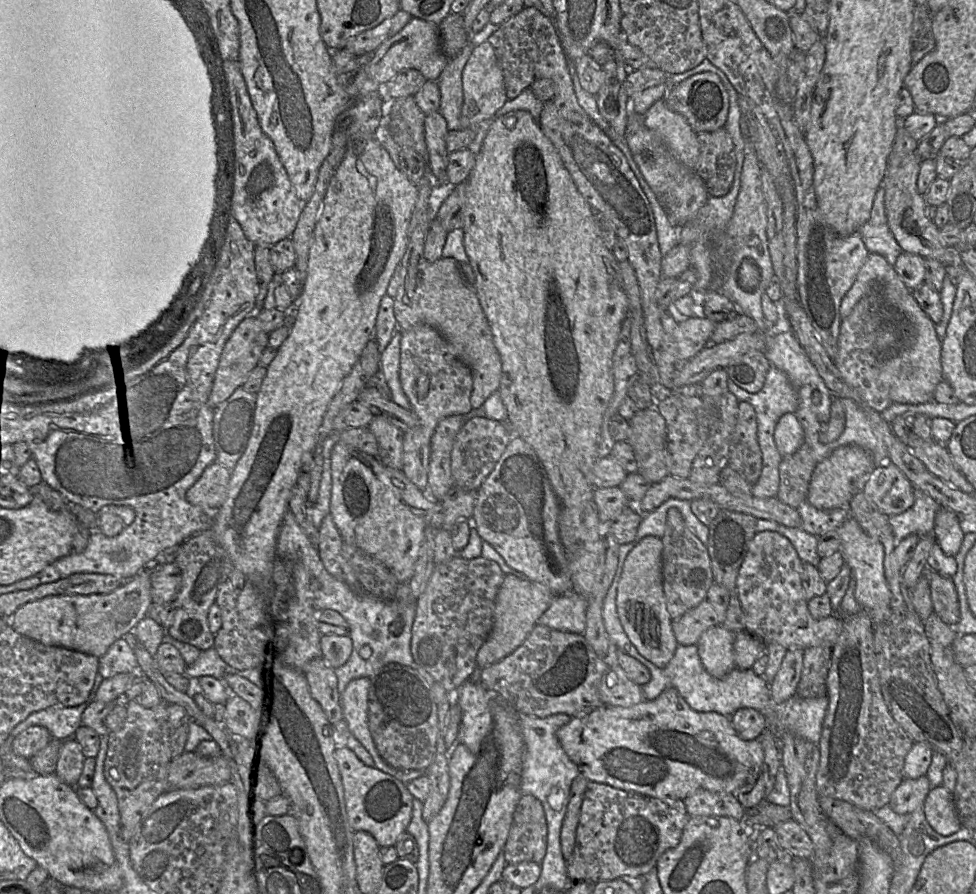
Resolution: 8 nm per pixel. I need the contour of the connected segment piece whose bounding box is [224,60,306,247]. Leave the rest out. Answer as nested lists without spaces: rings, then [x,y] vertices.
[[[225,60],[224,69],[229,83],[235,126],[236,178],[233,215],[239,222],[245,236],[251,242],[256,246],[272,247],[283,239],[291,238],[306,202],[301,201],[297,197],[273,142],[261,129],[257,112],[252,105],[248,88],[242,75],[239,61]]]

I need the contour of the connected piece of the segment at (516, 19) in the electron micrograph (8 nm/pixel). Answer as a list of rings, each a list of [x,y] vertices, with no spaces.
[[[524,7],[519,13],[502,23],[489,38],[497,62],[502,70],[508,100],[517,97],[524,89],[541,78],[554,82],[555,93],[551,101],[565,120],[580,126],[594,123],[577,101],[554,21],[535,7]]]

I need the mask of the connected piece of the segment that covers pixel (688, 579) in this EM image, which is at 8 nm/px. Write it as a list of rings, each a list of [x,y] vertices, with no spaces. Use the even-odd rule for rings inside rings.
[[[670,508],[667,512],[662,544],[663,592],[668,613],[675,620],[707,599],[707,591],[714,583],[714,577],[707,548],[689,530],[676,508]]]

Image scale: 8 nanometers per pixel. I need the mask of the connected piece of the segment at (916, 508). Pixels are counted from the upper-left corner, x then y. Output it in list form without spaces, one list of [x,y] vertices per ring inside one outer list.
[[[914,487],[914,503],[905,512],[889,516],[896,546],[908,535],[933,533],[935,516],[941,505],[926,492]]]

